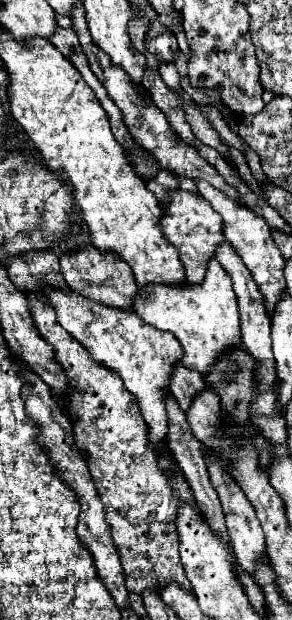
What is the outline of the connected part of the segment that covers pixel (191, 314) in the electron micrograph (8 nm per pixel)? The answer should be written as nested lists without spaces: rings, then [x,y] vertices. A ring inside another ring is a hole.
[[[213,257],[207,263],[207,273],[201,283],[179,283],[179,285],[165,285],[165,283],[147,283],[139,287],[137,295],[133,297],[135,313],[149,325],[173,333],[181,347],[183,347],[183,363],[185,367],[197,369],[203,375],[211,371],[213,361],[217,359],[219,351],[227,351],[227,347],[237,347],[241,343],[241,327],[239,327],[239,309],[237,299],[231,289],[231,277]]]

